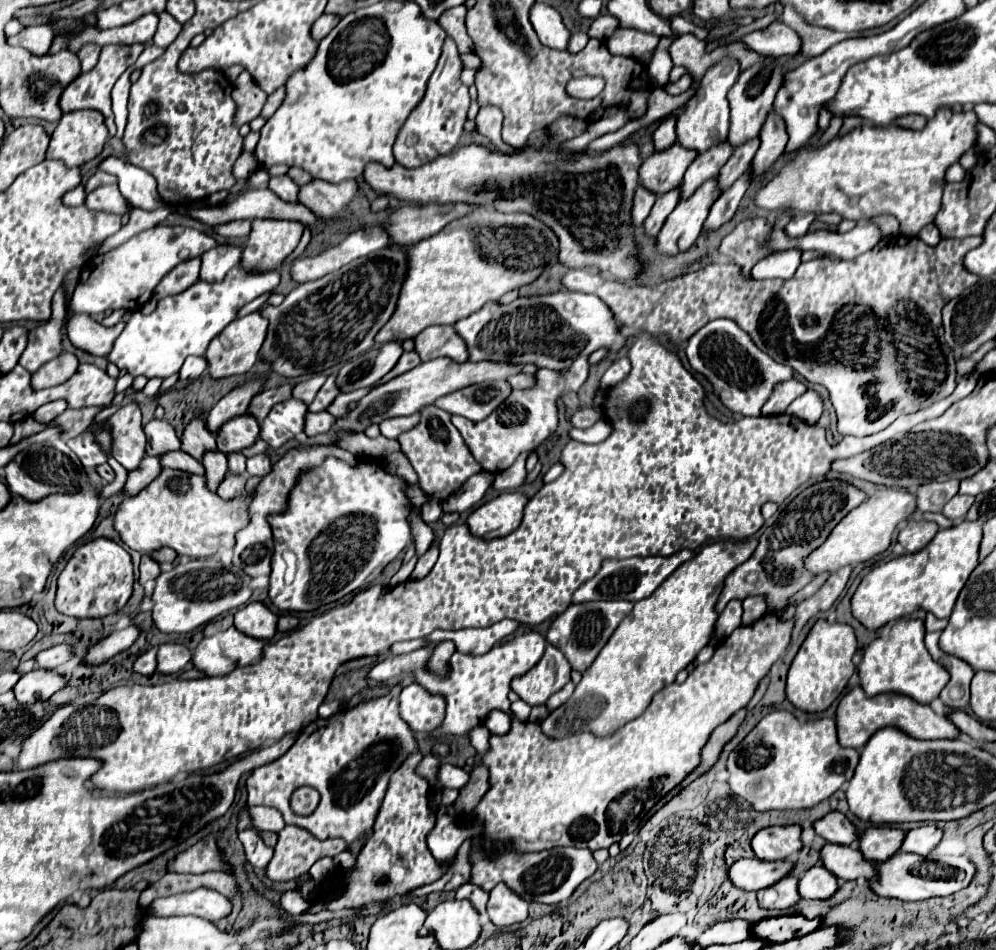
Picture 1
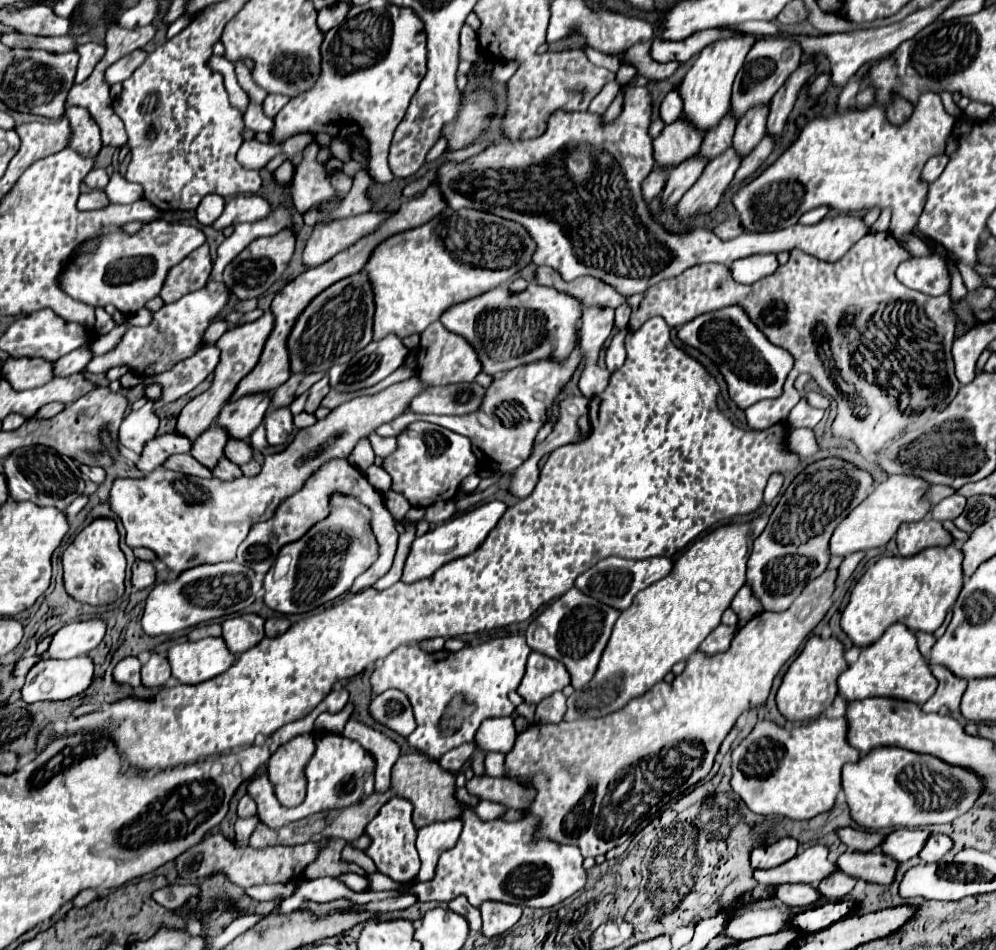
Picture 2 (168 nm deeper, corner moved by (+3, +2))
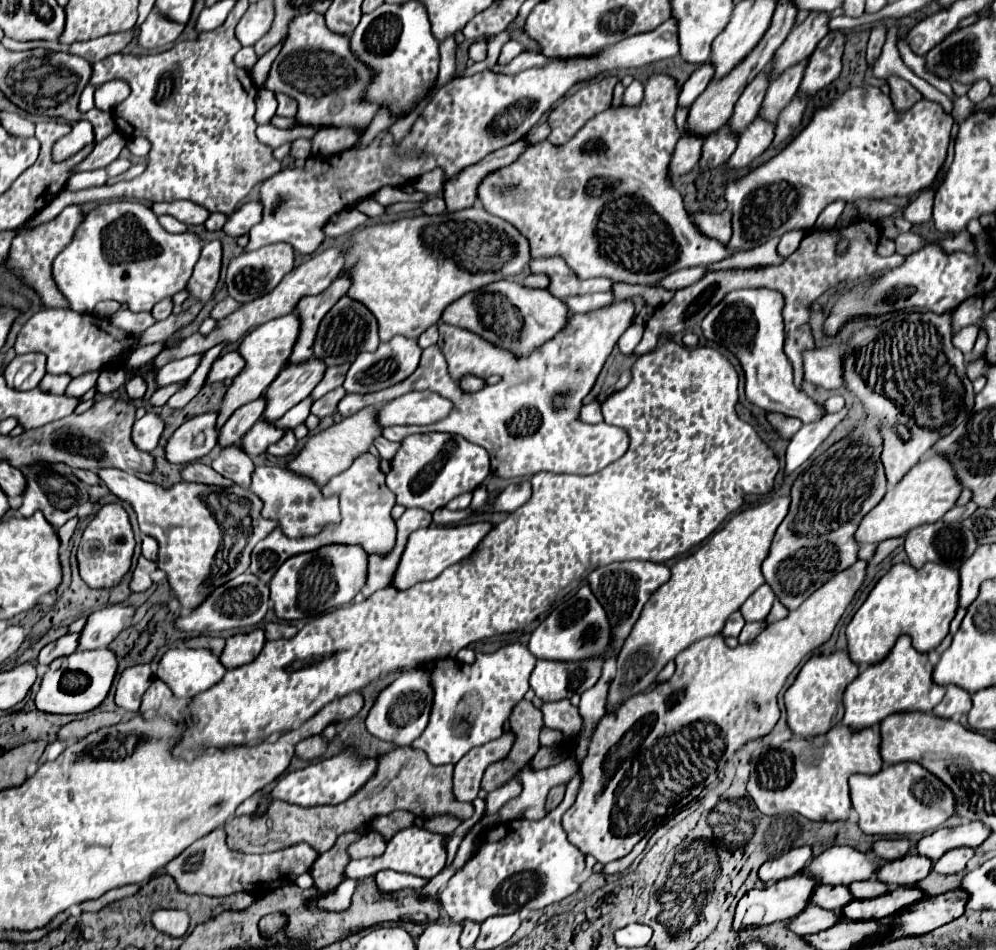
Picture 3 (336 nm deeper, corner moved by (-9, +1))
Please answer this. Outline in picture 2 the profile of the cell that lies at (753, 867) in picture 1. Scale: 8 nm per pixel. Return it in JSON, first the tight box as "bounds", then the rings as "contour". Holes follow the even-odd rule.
{"bounds":[753,844,835,886],"contour":[[[817,844],[807,848],[801,854],[795,854],[789,862],[775,866],[773,870],[755,870],[753,878],[765,886],[777,886],[783,882],[773,882],[785,878],[785,882],[803,882],[817,884],[821,878],[829,876],[835,870],[835,862],[829,862],[827,848]]]}

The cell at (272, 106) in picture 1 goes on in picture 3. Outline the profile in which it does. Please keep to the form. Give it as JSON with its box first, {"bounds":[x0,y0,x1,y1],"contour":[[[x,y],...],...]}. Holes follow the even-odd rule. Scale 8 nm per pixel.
{"bounds":[277,93,297,117],"contour":[[[279,93],[279,95],[277,95],[277,101],[279,101],[277,115],[281,115],[281,117],[295,117],[295,113],[297,113],[297,103],[295,103],[295,99],[291,99],[289,95]]]}

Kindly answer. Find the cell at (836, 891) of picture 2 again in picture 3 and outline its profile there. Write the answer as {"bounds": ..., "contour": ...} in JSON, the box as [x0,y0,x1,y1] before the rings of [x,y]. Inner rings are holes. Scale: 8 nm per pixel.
{"bounds":[851,879,889,899],"contour":[[[869,879],[869,881],[857,881],[851,885],[853,897],[855,899],[875,899],[881,897],[889,891],[889,887],[885,883],[881,883],[879,879]]]}

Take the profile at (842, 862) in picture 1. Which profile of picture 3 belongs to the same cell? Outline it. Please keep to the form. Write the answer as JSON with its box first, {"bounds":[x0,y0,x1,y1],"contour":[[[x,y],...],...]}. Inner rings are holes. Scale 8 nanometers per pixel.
{"bounds":[877,853,933,885],"contour":[[[913,853],[893,863],[881,865],[877,871],[877,879],[883,883],[895,883],[895,885],[915,885],[929,875],[931,867],[933,867],[931,859],[925,859]]]}

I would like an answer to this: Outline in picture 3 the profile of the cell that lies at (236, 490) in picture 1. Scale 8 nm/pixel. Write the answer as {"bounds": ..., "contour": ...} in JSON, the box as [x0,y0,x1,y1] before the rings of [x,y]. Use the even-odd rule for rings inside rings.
{"bounds":[211,443,255,489],"contour":[[[241,443],[221,447],[217,451],[217,457],[213,459],[211,467],[215,471],[219,471],[219,475],[231,479],[233,483],[237,483],[239,487],[245,487],[245,489],[249,489],[249,479],[255,469],[251,457],[243,451]]]}

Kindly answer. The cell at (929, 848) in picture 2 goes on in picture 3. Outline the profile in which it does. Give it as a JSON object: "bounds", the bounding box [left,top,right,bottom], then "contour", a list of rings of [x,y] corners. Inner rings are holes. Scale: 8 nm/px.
{"bounds":[933,847,975,875],"contour":[[[961,847],[961,849],[953,849],[953,851],[947,851],[939,861],[935,861],[933,865],[933,871],[941,873],[941,875],[953,875],[953,873],[959,873],[967,867],[969,859],[975,855],[973,849],[967,849],[967,847]]]}

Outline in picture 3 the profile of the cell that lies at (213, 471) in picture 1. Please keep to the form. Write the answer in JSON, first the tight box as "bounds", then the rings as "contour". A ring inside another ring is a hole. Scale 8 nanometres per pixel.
{"bounds":[219,397,265,447],"contour":[[[265,397],[261,399],[255,399],[243,407],[239,407],[231,417],[229,421],[221,427],[221,433],[219,433],[219,445],[221,447],[227,447],[227,445],[233,445],[237,443],[263,415],[265,411]]]}

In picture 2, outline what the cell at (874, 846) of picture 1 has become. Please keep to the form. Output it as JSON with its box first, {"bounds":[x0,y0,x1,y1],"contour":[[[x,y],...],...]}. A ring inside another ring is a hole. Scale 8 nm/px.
{"bounds":[879,828,929,862],"contour":[[[899,828],[893,830],[883,842],[879,852],[889,854],[895,862],[907,862],[909,858],[917,856],[919,850],[923,848],[929,832],[927,830],[909,830],[909,828]]]}

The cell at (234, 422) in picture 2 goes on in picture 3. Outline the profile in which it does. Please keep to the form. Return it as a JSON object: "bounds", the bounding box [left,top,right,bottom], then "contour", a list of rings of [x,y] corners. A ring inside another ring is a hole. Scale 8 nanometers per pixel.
{"bounds":[263,357,325,421],"contour":[[[313,357],[297,365],[293,363],[287,365],[273,381],[273,385],[265,391],[267,409],[263,417],[267,421],[277,421],[279,417],[283,417],[293,405],[311,395],[311,391],[323,379],[323,373],[325,373],[325,363]]]}

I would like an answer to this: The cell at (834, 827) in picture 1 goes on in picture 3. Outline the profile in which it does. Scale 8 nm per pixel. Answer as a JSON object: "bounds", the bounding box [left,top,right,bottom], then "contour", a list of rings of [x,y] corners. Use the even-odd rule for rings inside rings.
{"bounds":[873,839,915,863],"contour":[[[881,839],[873,845],[873,851],[877,857],[881,857],[885,863],[889,863],[889,861],[909,855],[913,847],[915,847],[915,843],[909,839]]]}

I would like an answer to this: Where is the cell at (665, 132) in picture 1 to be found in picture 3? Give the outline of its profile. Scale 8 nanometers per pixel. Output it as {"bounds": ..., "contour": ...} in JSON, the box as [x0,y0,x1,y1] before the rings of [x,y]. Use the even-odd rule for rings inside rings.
{"bounds":[679,63,715,107],"contour":[[[705,63],[705,65],[701,65],[693,71],[693,75],[685,81],[683,91],[679,95],[679,105],[681,107],[689,107],[707,89],[709,81],[713,79],[713,71],[715,71],[715,67],[711,63]]]}

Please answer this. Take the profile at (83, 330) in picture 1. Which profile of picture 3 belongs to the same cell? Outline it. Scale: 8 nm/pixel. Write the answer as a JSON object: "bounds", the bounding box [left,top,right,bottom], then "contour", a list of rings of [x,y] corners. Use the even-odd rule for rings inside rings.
{"bounds":[39,375,71,395],"contour":[[[45,375],[39,383],[39,389],[45,393],[61,395],[65,391],[65,387],[69,385],[69,381],[71,381],[69,375]]]}

